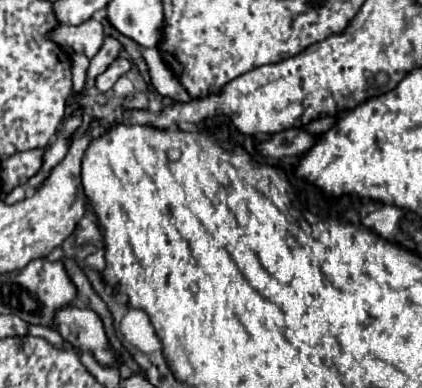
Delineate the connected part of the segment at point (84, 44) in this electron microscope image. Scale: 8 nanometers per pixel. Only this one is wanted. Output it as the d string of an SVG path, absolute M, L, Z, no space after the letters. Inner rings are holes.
M93 18L79 26L57 24L47 34L47 38L59 46L69 46L75 52L81 52L81 54L93 58L103 44L103 26L99 22L95 22Z

